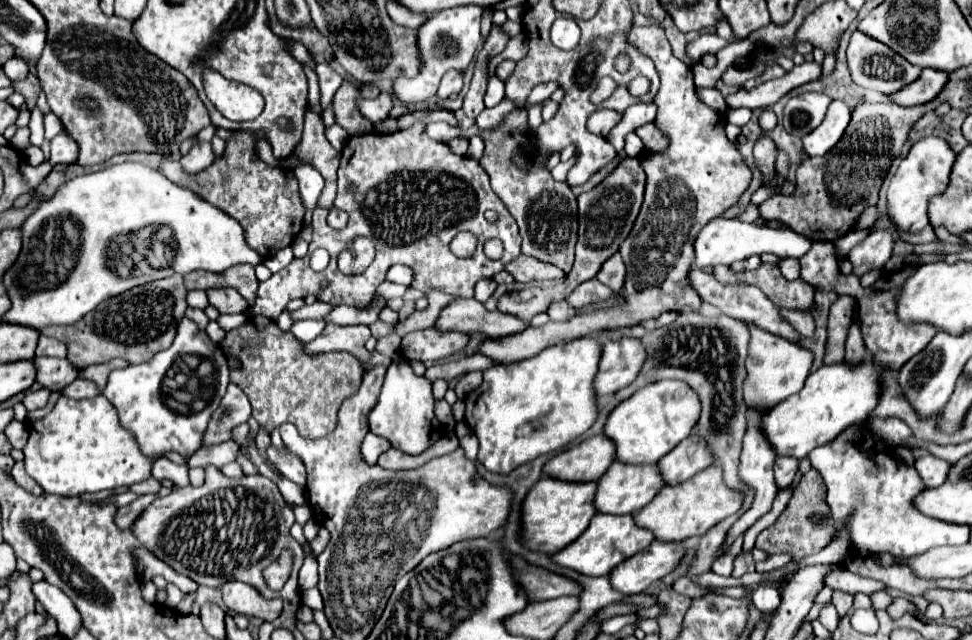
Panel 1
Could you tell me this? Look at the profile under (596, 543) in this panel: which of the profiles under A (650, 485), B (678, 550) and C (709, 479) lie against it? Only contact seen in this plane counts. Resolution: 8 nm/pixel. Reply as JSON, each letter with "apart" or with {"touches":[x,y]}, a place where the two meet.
{"A":{"touches":[614,513]},"B":{"touches":[631,556]},"C":{"touches":[643,526]}}

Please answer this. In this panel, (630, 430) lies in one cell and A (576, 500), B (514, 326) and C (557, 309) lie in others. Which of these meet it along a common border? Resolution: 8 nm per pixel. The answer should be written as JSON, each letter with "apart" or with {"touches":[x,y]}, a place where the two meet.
{"A":"apart","B":"apart","C":"apart"}

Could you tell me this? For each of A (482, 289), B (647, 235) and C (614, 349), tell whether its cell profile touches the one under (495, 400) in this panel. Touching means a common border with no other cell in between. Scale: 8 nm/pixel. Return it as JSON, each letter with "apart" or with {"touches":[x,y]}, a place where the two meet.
{"A":"apart","B":{"touches":[547,347]},"C":{"touches":[598,368]}}

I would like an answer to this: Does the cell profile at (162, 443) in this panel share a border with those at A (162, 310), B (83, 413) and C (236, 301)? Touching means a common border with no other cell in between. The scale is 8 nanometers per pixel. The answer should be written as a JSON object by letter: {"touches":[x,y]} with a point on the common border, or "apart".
{"A":{"touches":[164,349]},"B":{"touches":[126,427]},"C":"apart"}

